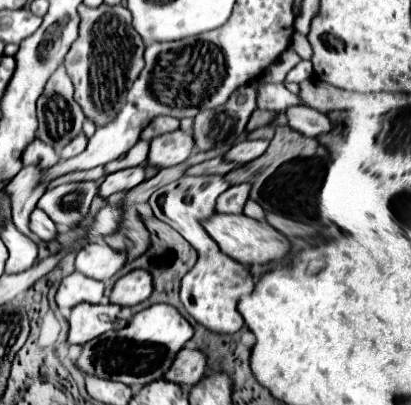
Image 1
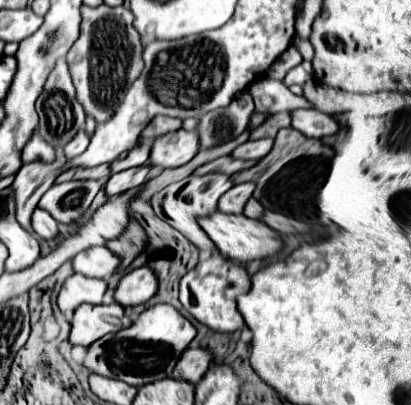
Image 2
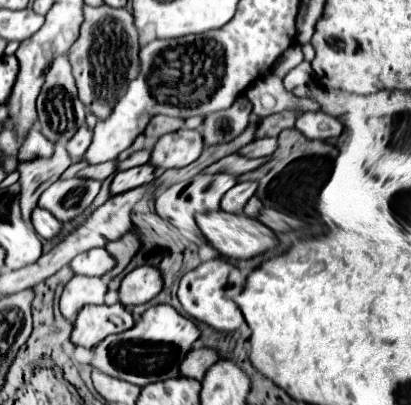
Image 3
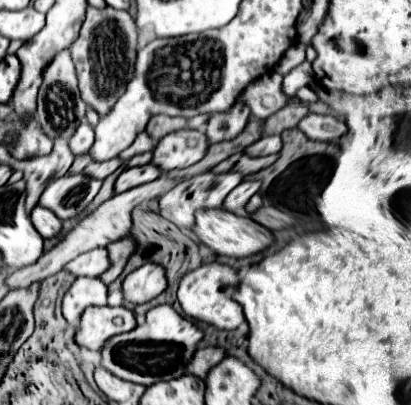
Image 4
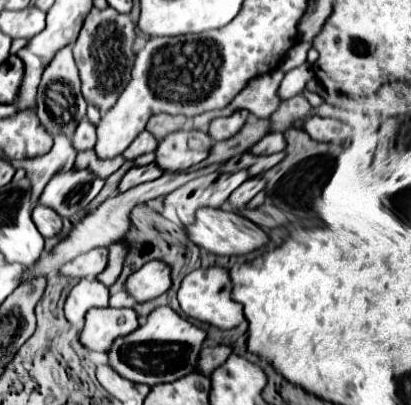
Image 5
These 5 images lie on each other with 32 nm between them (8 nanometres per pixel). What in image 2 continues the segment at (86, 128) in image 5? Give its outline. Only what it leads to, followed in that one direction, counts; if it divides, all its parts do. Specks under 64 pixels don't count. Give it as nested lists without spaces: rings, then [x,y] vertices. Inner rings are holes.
[[[80,130],[80,132],[64,146],[64,152],[66,152],[68,158],[76,158],[76,156],[80,156],[80,154],[88,148],[88,144],[90,144],[90,134],[88,134],[86,130]]]

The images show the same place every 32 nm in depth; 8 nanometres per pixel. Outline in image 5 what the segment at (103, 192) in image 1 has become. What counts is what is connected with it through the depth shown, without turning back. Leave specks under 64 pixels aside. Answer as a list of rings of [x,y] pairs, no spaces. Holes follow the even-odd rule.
[[[148,164],[148,166],[136,166],[132,168],[120,182],[118,190],[120,192],[126,192],[138,184],[144,184],[144,182],[150,182],[150,180],[156,180],[164,174],[164,170],[158,166],[158,164]]]

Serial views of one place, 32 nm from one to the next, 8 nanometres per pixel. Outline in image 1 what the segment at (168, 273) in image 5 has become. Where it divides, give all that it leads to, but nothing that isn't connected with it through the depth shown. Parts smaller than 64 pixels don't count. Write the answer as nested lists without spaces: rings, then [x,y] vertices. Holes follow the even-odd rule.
[[[144,268],[132,270],[126,276],[122,276],[116,286],[112,288],[110,302],[118,306],[134,306],[138,302],[144,302],[154,292],[154,280],[152,274]]]

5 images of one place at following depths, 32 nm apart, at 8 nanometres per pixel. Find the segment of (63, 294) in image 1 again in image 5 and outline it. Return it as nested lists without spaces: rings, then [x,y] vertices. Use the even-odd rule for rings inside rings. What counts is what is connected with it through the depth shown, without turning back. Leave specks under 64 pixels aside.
[[[80,280],[66,298],[66,318],[72,326],[84,326],[84,316],[92,308],[108,306],[108,288],[98,280]]]

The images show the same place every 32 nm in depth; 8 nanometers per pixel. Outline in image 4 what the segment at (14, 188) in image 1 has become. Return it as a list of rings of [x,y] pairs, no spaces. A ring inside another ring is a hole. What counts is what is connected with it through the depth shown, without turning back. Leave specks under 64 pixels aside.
[[[54,140],[54,150],[46,156],[30,158],[30,160],[12,160],[12,168],[24,172],[26,180],[26,208],[28,212],[38,204],[40,194],[48,186],[50,180],[66,174],[74,162],[72,150],[68,148],[68,140]]]

